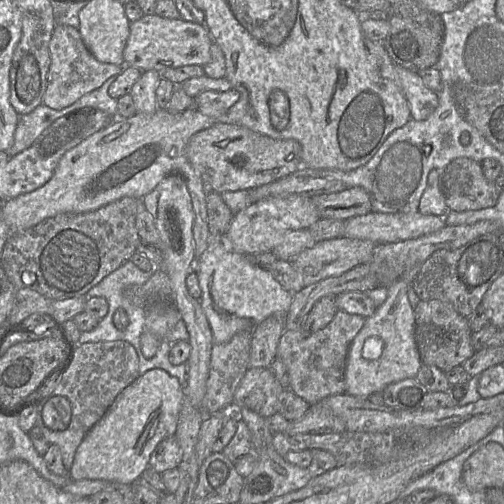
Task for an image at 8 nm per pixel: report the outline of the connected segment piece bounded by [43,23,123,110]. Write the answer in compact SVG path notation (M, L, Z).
M56 24L49 42L49 51L51 64L47 74L43 104L55 110L73 104L85 94L101 87L110 77L119 75L123 70L123 66L98 61L85 46L79 30L67 24Z

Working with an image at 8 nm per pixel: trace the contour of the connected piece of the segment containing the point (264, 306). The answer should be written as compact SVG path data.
M223 236L211 238L206 251L194 259L193 271L202 291L199 301L216 344L226 343L242 331L253 332L270 315L287 313L292 304L293 293L285 290L267 269L255 265L249 257L232 250Z

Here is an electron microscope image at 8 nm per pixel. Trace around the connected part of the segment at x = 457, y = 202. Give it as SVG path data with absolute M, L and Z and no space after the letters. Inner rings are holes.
M460 157L451 161L439 175L439 187L448 211L473 211L493 207L500 192L495 182L489 181L482 164Z

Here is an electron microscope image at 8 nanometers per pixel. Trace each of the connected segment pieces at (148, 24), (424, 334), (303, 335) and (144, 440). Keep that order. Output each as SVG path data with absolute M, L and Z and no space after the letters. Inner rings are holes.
M157 14L144 15L130 22L130 34L123 51L125 66L139 68L141 71L156 70L188 65L204 66L211 59L210 48L213 39L205 24L197 24L179 19L168 19Z
M440 300L422 301L413 309L415 315L415 342L423 364L447 371L462 365L476 352L471 343L472 331L468 319Z
M338 310L331 322L319 331L307 332L302 328L286 329L279 340L276 358L280 359L287 368L289 389L310 405L326 397L345 393L348 350L365 321L366 318L361 315Z
M151 369L145 374L139 376L134 382L124 388L115 398L112 405L108 408L106 413L102 418L87 432L84 439L78 446L74 461L71 469L68 471L68 474L72 480L106 480L113 483L117 483L119 486L130 486L133 482L137 481L142 473L149 467L149 459L156 448L156 446L165 438L174 436L177 428L178 414L182 406L182 401L184 398L184 387L181 385L179 380L176 377L171 376L165 370L162 369Z

